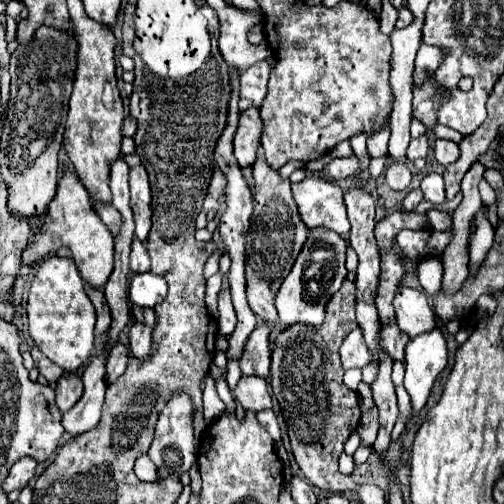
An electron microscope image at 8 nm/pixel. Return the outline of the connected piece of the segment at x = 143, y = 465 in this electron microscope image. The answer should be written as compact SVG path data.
M141 456L137 462L135 462L135 474L139 480L143 482L155 482L157 480L157 468L155 464L149 460L149 456Z

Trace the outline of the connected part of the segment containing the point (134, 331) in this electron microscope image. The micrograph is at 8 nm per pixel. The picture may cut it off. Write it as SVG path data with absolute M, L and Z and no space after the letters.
M135 324L131 330L129 330L129 346L131 346L131 354L135 358L145 358L149 360L151 358L151 328L145 326L145 324Z

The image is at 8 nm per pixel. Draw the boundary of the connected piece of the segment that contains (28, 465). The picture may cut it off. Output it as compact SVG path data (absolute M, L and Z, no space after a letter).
M25 456L23 460L17 460L9 472L9 476L5 478L5 482L1 484L5 492L13 492L19 488L25 488L29 484L29 480L35 476L35 468L37 462L31 460L29 456Z

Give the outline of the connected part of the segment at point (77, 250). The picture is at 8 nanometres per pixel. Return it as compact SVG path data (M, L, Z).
M63 172L57 194L55 194L53 202L49 204L49 212L45 214L43 228L37 234L35 242L29 244L27 250L23 252L23 264L35 266L49 252L59 250L59 246L71 248L73 260L77 262L81 276L89 286L103 288L103 284L109 280L109 276L113 272L113 236L107 230L107 226L99 220L99 216L95 214L87 190L83 188L83 184L79 184L79 180L73 172Z

